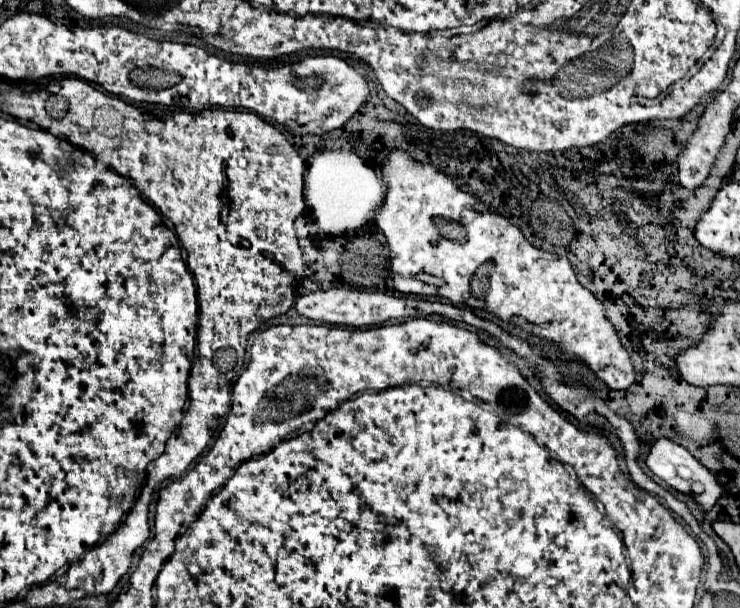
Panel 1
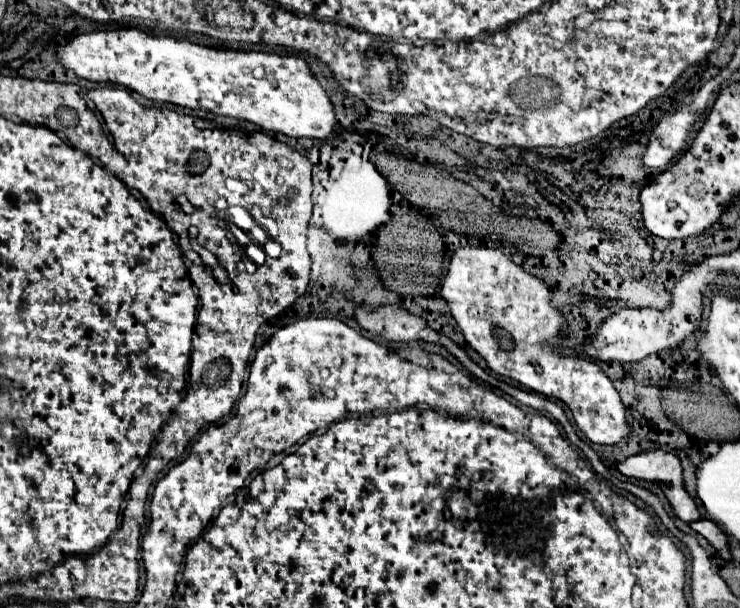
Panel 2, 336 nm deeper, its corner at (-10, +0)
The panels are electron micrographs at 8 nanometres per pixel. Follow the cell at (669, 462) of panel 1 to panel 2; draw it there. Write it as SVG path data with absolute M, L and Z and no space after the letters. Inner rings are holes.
M663 450L643 452L619 462L617 470L627 478L647 480L663 486L665 496L677 518L681 518L683 522L699 520L699 510L683 488L683 470L675 454Z

